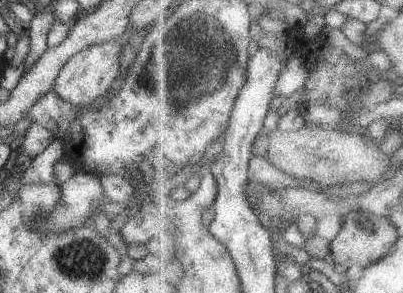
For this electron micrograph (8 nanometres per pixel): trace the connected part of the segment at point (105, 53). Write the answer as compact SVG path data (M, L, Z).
M109 41L101 45L92 45L87 49L76 53L61 68L59 75L55 79L55 93L63 101L69 102L73 107L89 107L97 99L105 97L113 87L113 81L119 75L119 60L121 56L121 45L119 41Z

